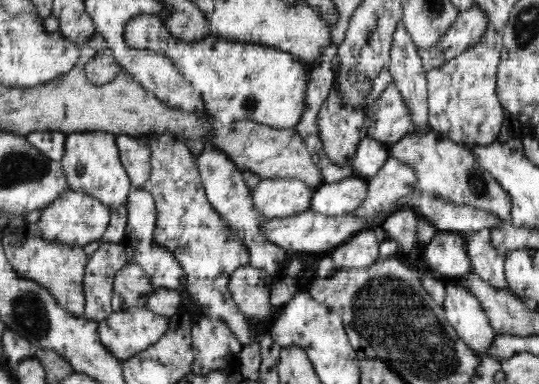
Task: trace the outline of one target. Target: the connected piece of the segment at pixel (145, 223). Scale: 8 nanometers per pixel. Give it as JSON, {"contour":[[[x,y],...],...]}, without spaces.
{"contour":[[[132,187],[126,201],[127,210],[127,226],[125,237],[122,239],[121,245],[124,247],[128,262],[140,264],[148,272],[151,284],[155,287],[168,287],[182,291],[185,287],[185,278],[183,269],[175,261],[167,249],[155,245],[153,241],[153,229],[156,225],[157,208],[153,196],[146,192],[144,188]]]}

